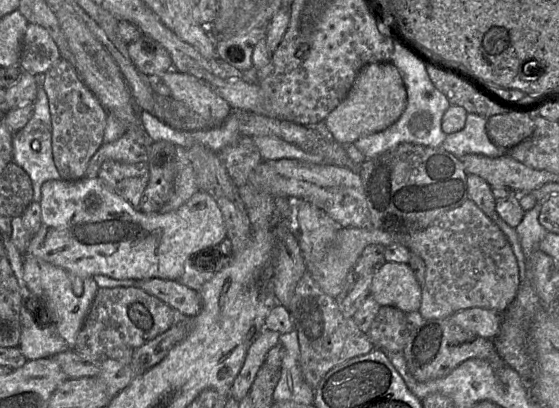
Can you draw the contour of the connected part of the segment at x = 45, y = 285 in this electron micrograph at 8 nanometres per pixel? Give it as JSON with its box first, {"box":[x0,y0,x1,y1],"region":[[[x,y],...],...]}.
{"box":[23,254,100,350],"region":[[[23,254],[23,280],[30,291],[33,302],[30,314],[40,322],[49,318],[49,328],[55,327],[58,334],[66,341],[71,350],[74,350],[77,335],[83,326],[92,302],[100,288],[93,278],[83,280],[84,291],[77,296],[73,292],[73,277],[65,269],[30,254]]]}

